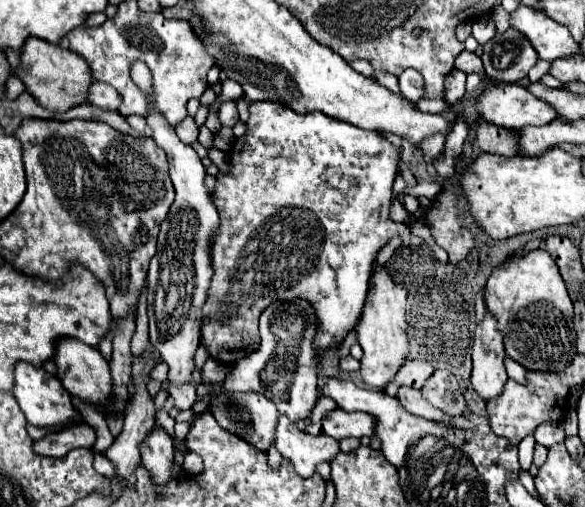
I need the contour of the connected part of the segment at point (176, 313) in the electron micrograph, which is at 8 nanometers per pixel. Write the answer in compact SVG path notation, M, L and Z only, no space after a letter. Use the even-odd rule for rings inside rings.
M149 114L147 124L153 130L153 140L161 146L169 158L169 176L175 186L175 202L161 224L157 252L151 258L147 274L147 314L151 344L169 364L169 380L185 382L193 372L193 356L201 340L201 316L207 300L207 290L213 278L211 248L213 238L219 232L219 212L205 186L205 168L197 152L183 144L175 130L161 118L161 114Z

